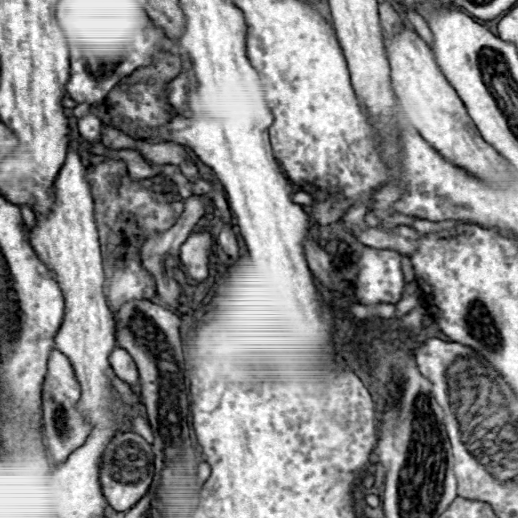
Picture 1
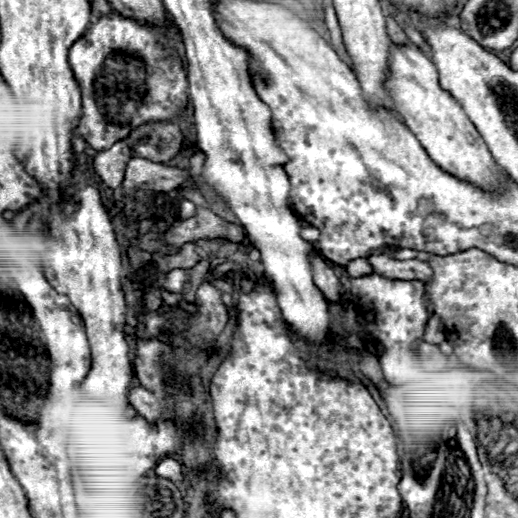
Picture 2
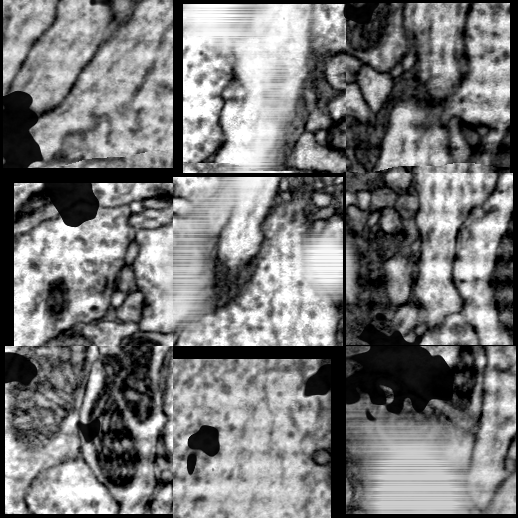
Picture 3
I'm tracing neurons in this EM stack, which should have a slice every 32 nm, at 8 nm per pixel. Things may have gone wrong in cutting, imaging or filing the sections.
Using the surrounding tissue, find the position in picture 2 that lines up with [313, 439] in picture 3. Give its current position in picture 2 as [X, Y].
[231, 500]

